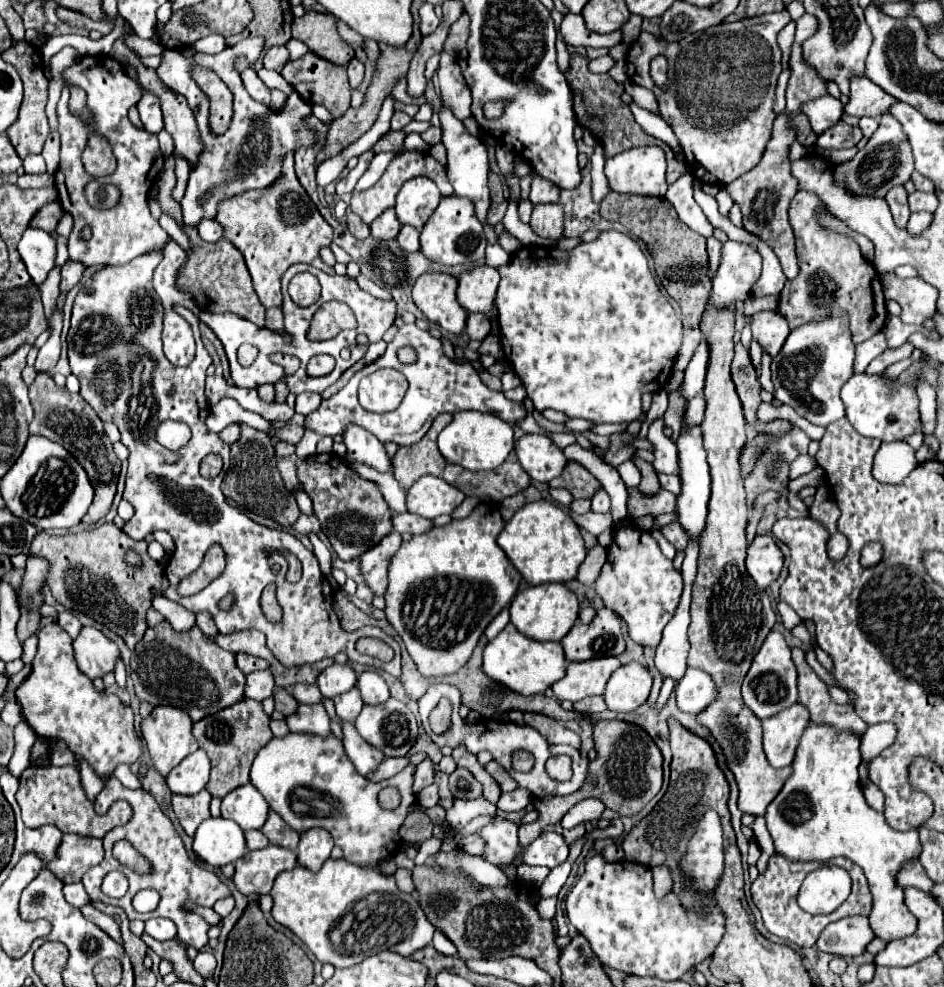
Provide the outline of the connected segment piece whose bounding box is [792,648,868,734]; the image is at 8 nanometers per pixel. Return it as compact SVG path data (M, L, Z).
M792 648L792 660L798 672L798 702L806 706L810 718L826 720L828 724L834 724L834 728L850 728L858 734L864 734L864 730L868 728L866 722L860 720L850 704L840 706L830 698L828 686L808 666L800 648Z

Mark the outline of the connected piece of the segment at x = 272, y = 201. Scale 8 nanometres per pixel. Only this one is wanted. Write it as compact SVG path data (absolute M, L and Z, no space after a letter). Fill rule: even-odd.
M288 152L286 156L284 156L284 162L282 162L282 176L272 184L272 186L268 186L268 188L262 188L262 190L248 190L248 192L242 192L242 194L238 194L238 196L232 196L232 198L226 198L226 200L222 200L220 204L218 204L218 214L216 214L216 222L220 222L222 226L226 226L226 232L224 232L224 238L228 238L228 240L232 240L238 248L240 248L240 252L244 254L244 258L246 258L246 266L248 266L248 270L250 270L250 274L254 276L254 290L256 290L256 294L258 294L258 298L260 298L260 302L266 306L266 308L272 308L272 306L282 306L282 294L280 294L280 280L282 280L282 276L284 276L284 272L292 266L292 264L298 264L298 262L306 262L306 264L310 264L310 266L314 266L314 268L318 268L318 270L324 270L324 272L328 272L328 274L334 274L334 268L330 268L330 266L326 266L324 262L322 262L322 258L320 258L320 248L324 248L324 246L330 246L332 244L332 228L330 228L330 224L320 216L320 212L318 212L318 208L314 206L314 202L312 202L312 206L310 206L310 196L306 194L306 190L302 188L302 184L298 182L298 178L296 178L296 174L294 174L294 154L292 152Z

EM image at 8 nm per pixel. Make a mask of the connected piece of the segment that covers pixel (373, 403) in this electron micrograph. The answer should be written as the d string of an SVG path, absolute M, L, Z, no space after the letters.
M382 368L360 382L360 404L370 412L398 408L408 390L408 380L394 368Z

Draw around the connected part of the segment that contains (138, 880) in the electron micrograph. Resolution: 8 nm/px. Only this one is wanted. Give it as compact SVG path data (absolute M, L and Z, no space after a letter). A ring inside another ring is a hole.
M110 778L108 784L104 786L104 790L96 796L94 808L96 808L98 814L106 814L108 808L110 808L114 802L118 802L118 800L126 800L126 802L132 806L132 818L130 818L124 826L116 826L116 828L112 828L110 832L106 832L106 836L102 838L102 840L104 840L104 860L102 860L98 866L94 866L90 872L86 872L84 878L82 878L82 884L84 884L90 900L92 900L92 902L100 900L100 902L106 902L106 904L112 904L112 906L120 906L130 920L132 920L132 918L144 920L144 914L140 914L140 912L134 910L132 898L134 898L140 890L144 890L144 888L154 888L154 890L160 892L162 898L160 898L158 908L156 908L154 912L146 914L146 918L150 918L150 916L170 918L170 920L176 924L176 928L178 928L178 940L184 942L186 946L194 946L194 948L200 950L202 946L208 944L208 934L206 934L206 932L208 932L210 926L208 926L208 922L206 922L202 916L198 916L198 914L180 912L180 906L182 906L186 900L196 902L198 906L214 906L216 900L230 896L228 886L226 886L214 872L204 870L204 868L200 868L198 864L194 864L194 862L190 860L190 856L188 856L188 852L186 852L186 848L184 848L178 832L174 830L174 824L172 824L170 818L160 810L158 802L152 798L150 792L146 792L144 788L130 790L130 788L122 786L120 780ZM118 840L128 840L128 842L150 862L152 872L150 872L150 874L138 874L138 872L134 872L132 868L122 866L116 858L112 856L112 846L114 846L114 842L118 842ZM112 870L122 871L128 876L128 882L130 882L130 890L128 890L126 896L120 898L120 900L108 898L108 896L102 894L100 888L94 888L94 884L102 884L102 878L104 878L108 872L112 872Z

